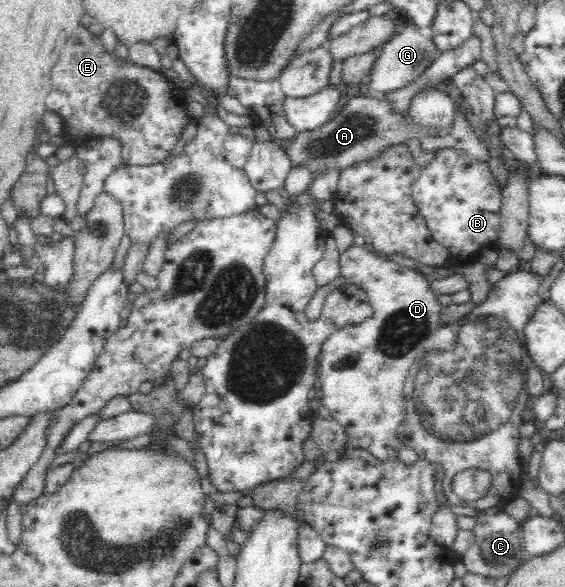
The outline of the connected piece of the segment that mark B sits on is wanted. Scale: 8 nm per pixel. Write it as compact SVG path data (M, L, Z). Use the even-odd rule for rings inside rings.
M460 148L440 149L436 158L421 168L420 176L412 183L411 197L432 239L447 249L452 258L470 258L484 249L485 245L496 244L499 240L501 187L488 161L480 160Z

